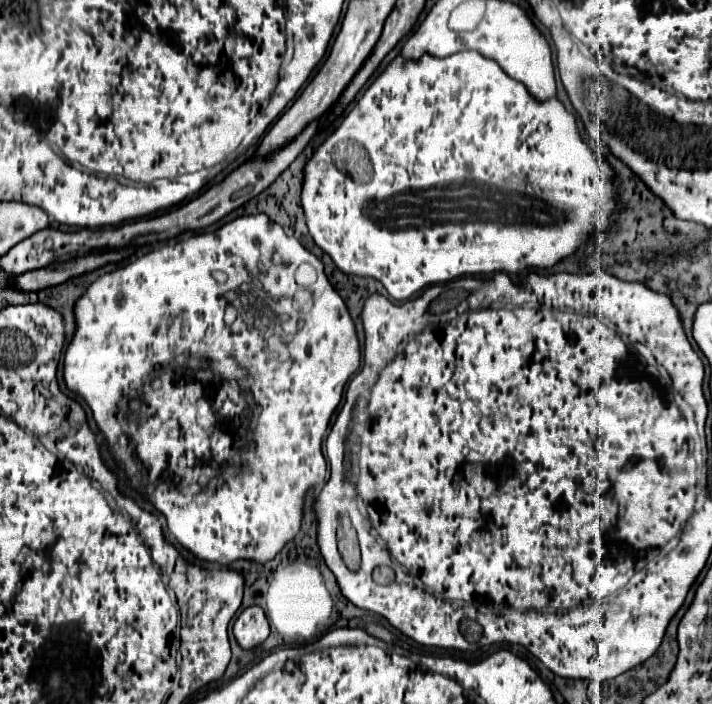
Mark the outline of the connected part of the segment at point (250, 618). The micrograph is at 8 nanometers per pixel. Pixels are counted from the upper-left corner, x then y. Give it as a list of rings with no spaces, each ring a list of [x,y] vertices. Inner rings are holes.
[[[250,606],[242,610],[242,614],[234,622],[232,632],[236,636],[236,642],[244,650],[252,650],[260,646],[270,634],[270,626],[268,626],[264,610],[260,606]]]

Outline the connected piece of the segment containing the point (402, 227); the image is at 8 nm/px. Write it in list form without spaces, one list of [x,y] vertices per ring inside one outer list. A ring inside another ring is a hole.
[[[472,50],[458,52],[446,58],[424,54],[418,60],[404,60],[404,56],[398,54],[386,66],[386,70],[370,84],[370,88],[362,94],[356,106],[342,118],[340,126],[318,146],[314,156],[306,162],[300,198],[306,224],[316,246],[324,250],[344,274],[370,276],[382,282],[382,286],[394,300],[408,300],[410,296],[434,284],[450,282],[458,276],[494,272],[522,274],[530,268],[552,268],[554,264],[576,254],[578,248],[586,240],[590,240],[596,230],[610,232],[622,212],[620,208],[624,208],[620,182],[614,166],[606,162],[600,154],[596,154],[588,142],[584,142],[574,114],[570,114],[556,96],[548,100],[536,100],[528,92],[528,88],[518,80],[510,78],[496,60],[484,58],[482,54]],[[360,146],[366,152],[364,156],[360,156]]]

